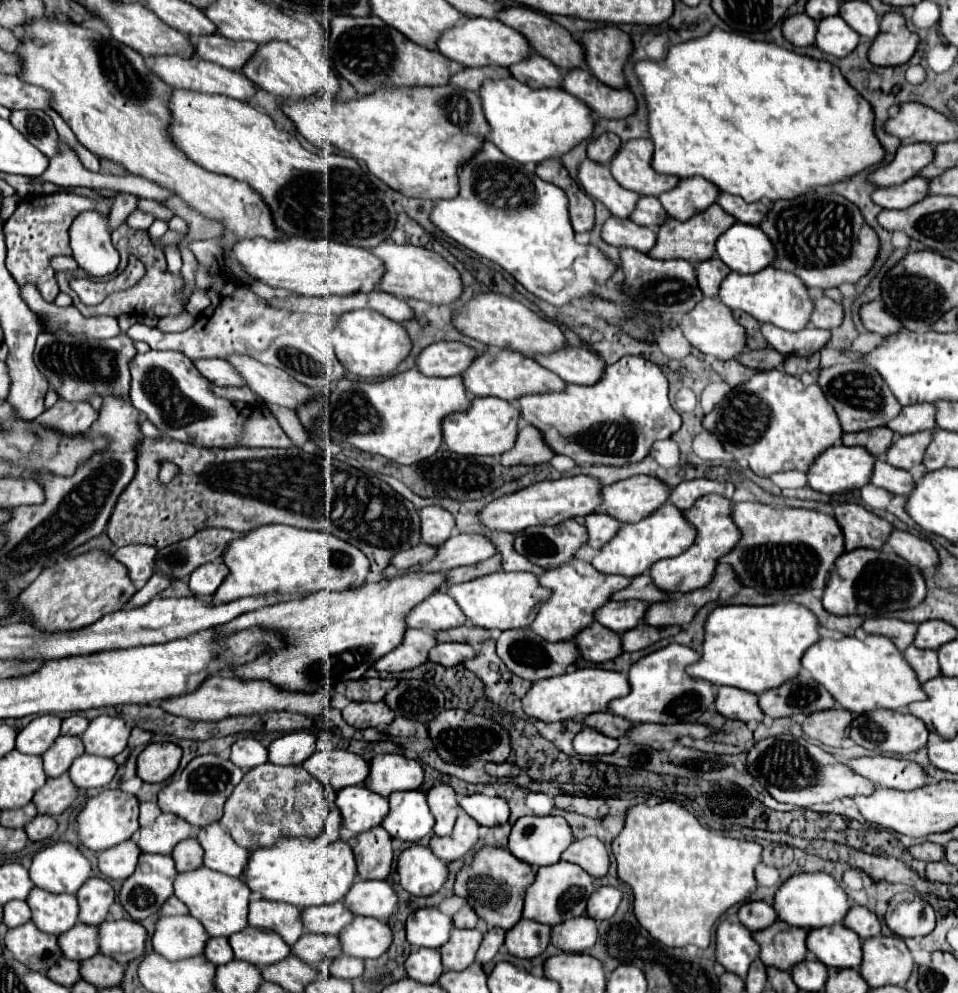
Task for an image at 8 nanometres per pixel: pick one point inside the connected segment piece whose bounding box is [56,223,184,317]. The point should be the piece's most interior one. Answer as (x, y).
(157, 290)

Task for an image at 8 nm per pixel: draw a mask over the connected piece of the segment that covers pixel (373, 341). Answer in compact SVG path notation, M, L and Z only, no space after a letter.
M370 309L340 315L338 323L332 329L332 343L336 357L344 365L344 369L364 379L388 377L412 349L410 337L400 323L394 323L380 313L372 313Z

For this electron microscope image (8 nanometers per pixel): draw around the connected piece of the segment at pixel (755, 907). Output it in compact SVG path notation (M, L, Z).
M748 901L740 907L738 917L746 929L760 931L760 929L770 927L778 919L778 913L772 905L764 903L764 901Z

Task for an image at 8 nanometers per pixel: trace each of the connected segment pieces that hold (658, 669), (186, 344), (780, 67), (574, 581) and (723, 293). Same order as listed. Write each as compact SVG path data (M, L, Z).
M670 643L658 651L652 651L638 659L628 671L630 693L608 703L608 711L620 715L632 723L692 723L708 707L712 707L716 697L716 687L712 683L690 677L684 669L686 665L698 661L698 653L690 647Z
M202 267L196 271L196 287L206 287L206 291L218 291L220 293L220 307L214 311L214 315L208 319L204 329L188 329L182 333L164 333L160 329L146 327L142 323L136 323L128 329L128 337L146 341L152 349L172 349L184 353L188 359L196 361L202 357L226 357L226 353L242 353L258 359L260 363L274 365L288 375L292 375L296 381L316 389L316 387L328 387L334 381L334 363L336 357L332 351L322 353L308 345L304 339L304 319L300 313L282 311L266 305L264 299L256 297L252 291L246 291L248 287L240 287L234 281L224 281L218 275L206 273Z
M714 27L708 35L696 37L678 45L672 45L668 49L668 55L662 61L652 61L644 59L634 65L634 73L642 85L642 95L646 99L646 109L648 109L648 135L654 143L654 155L652 155L652 169L658 173L674 175L674 177L694 177L700 175L714 183L722 193L730 195L740 195L746 201L778 201L778 199L790 199L798 197L798 193L806 193L812 187L820 185L830 185L840 179L846 179L854 173L860 173L876 163L882 161L884 149L878 143L874 131L872 131L872 109L870 103L854 91L848 81L842 77L840 69L828 61L818 61L806 55L798 55L794 51L782 49L778 45L772 45L765 41L752 41L750 37L742 37L736 33L726 33L718 27Z
M572 557L572 561L566 561L556 569L546 569L538 583L550 589L550 597L540 605L534 623L530 623L530 629L546 641L570 641L574 639L574 633L578 633L578 629L584 629L592 623L594 609L602 607L610 599L610 593L626 587L628 581L630 579L622 575L598 573L588 561L582 561L578 557Z
M766 267L754 275L730 271L730 275L726 275L724 281L720 283L720 291L716 297L730 309L740 309L758 319L760 323L772 323L786 331L804 329L812 313L812 299L808 297L808 291L802 285L802 281L798 281L794 273L774 267Z

